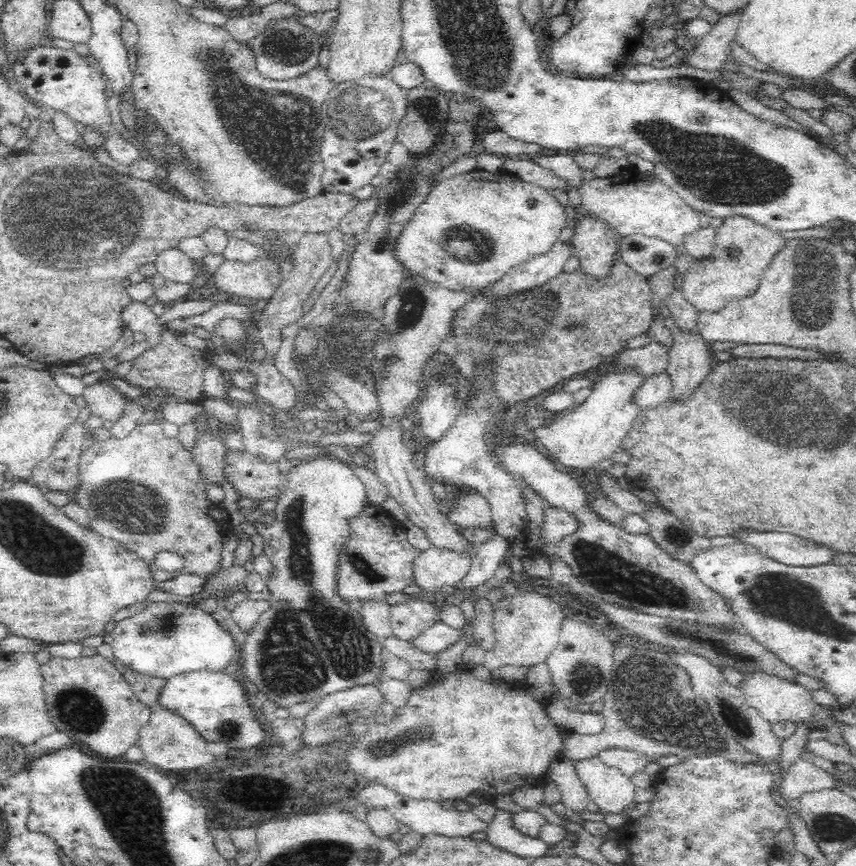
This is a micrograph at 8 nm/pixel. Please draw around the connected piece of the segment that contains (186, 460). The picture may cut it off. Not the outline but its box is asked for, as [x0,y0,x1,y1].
[77,419,228,583]

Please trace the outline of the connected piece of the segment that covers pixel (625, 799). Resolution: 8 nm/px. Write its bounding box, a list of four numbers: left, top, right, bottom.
[574,757,636,814]

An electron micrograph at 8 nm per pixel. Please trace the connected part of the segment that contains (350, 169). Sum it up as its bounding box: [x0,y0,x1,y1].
[319,72,407,195]

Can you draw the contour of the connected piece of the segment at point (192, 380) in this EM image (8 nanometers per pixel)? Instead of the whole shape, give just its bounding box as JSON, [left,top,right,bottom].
[124,331,208,403]

